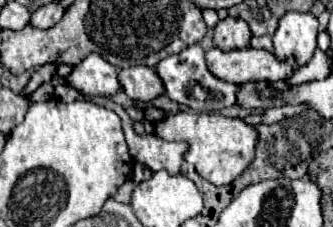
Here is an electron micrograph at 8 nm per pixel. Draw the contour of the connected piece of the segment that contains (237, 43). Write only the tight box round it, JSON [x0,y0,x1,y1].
[213,16,251,50]

